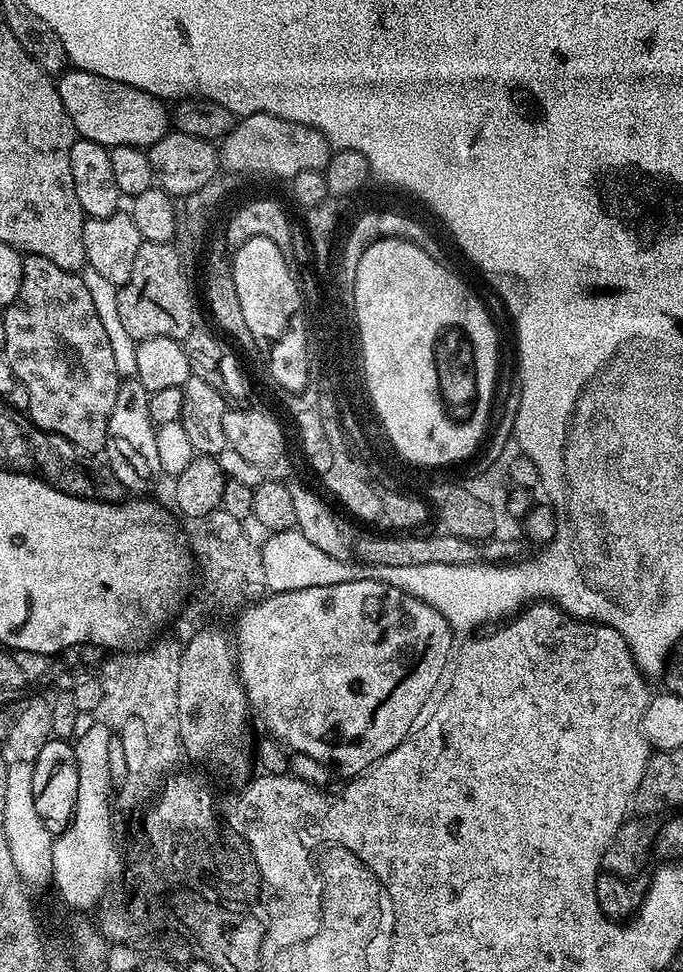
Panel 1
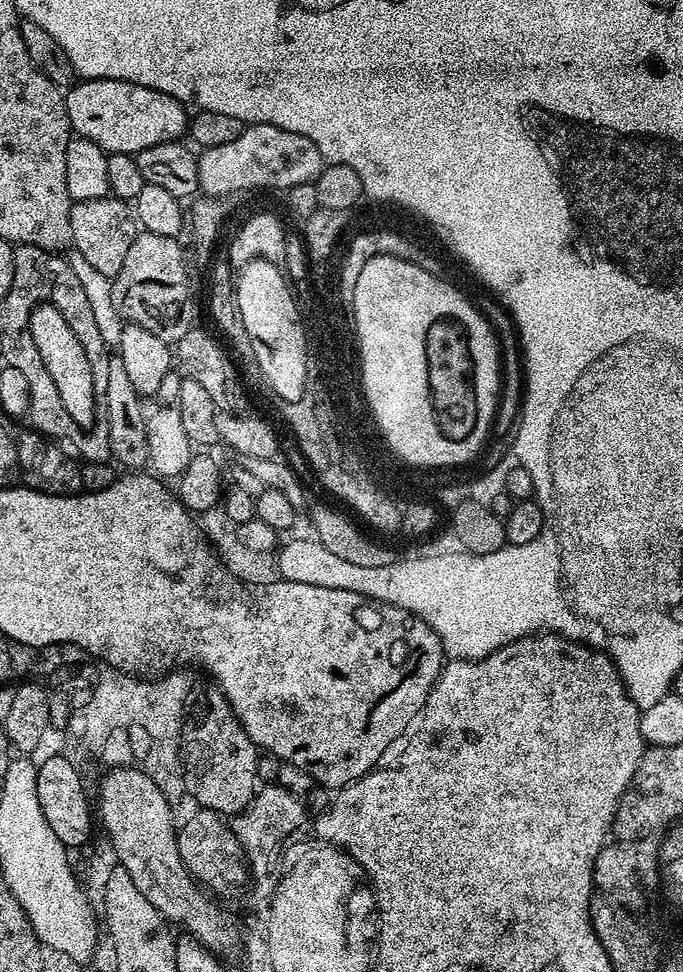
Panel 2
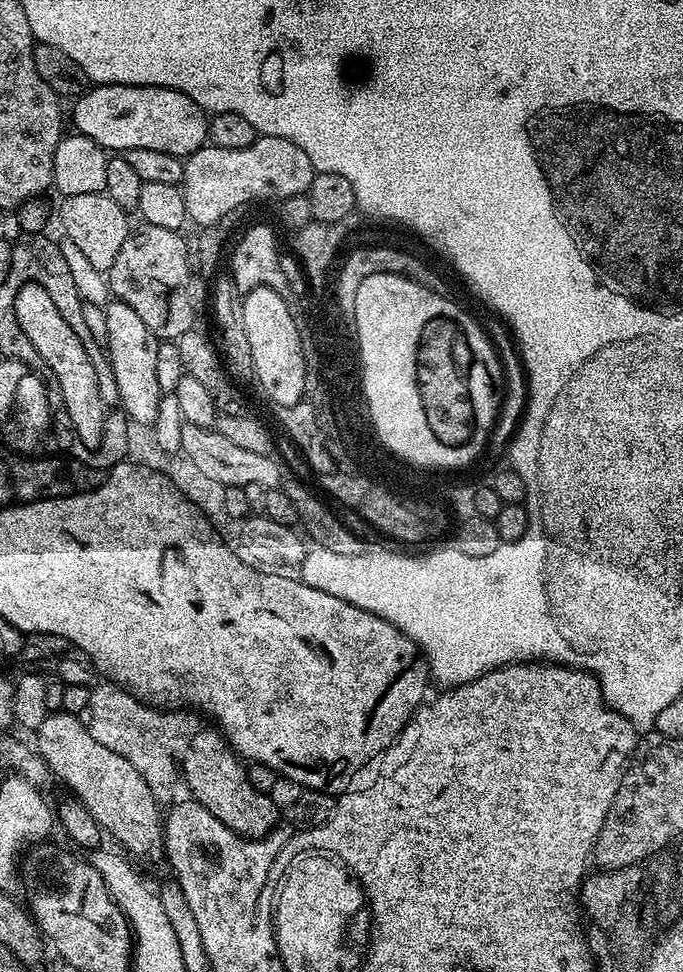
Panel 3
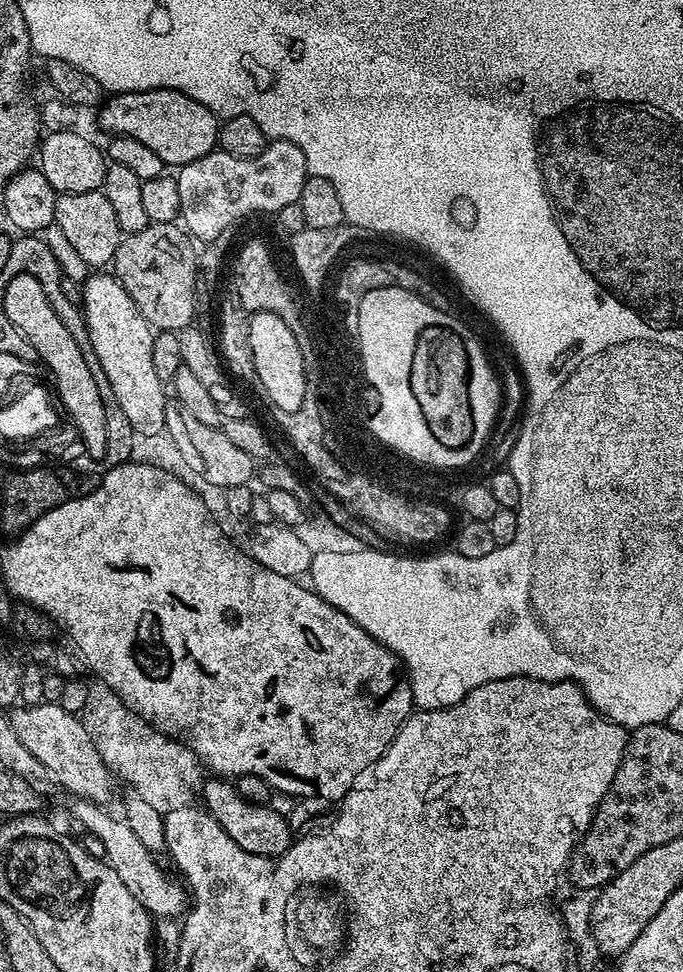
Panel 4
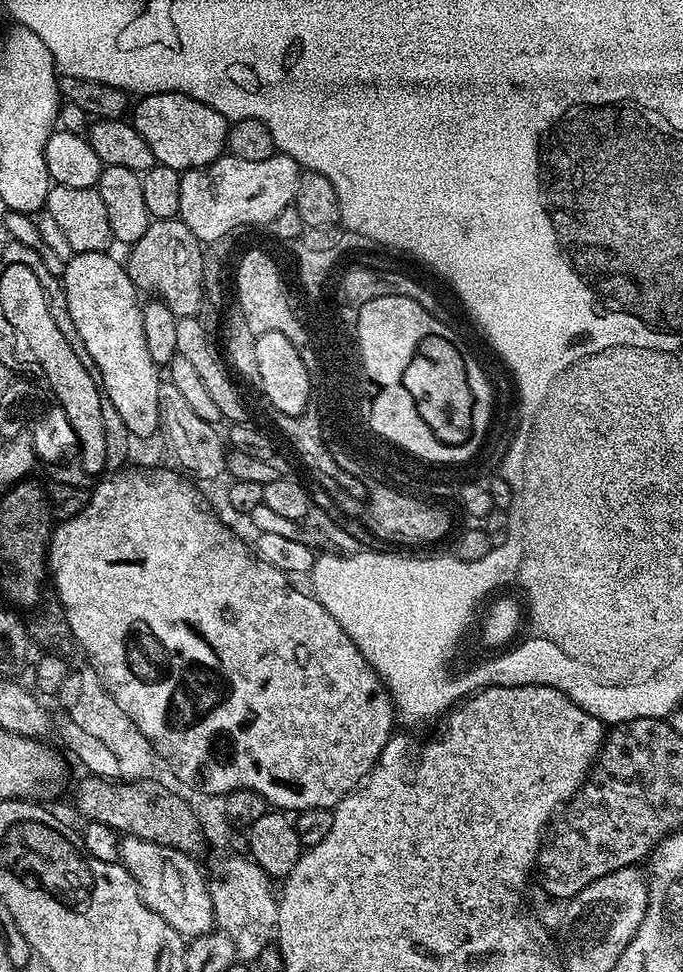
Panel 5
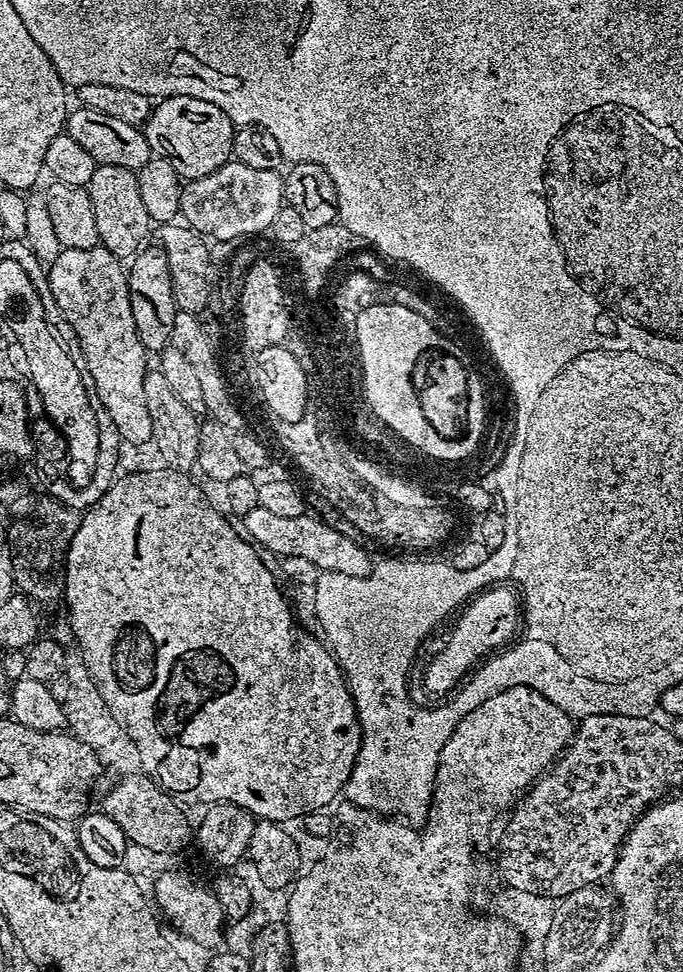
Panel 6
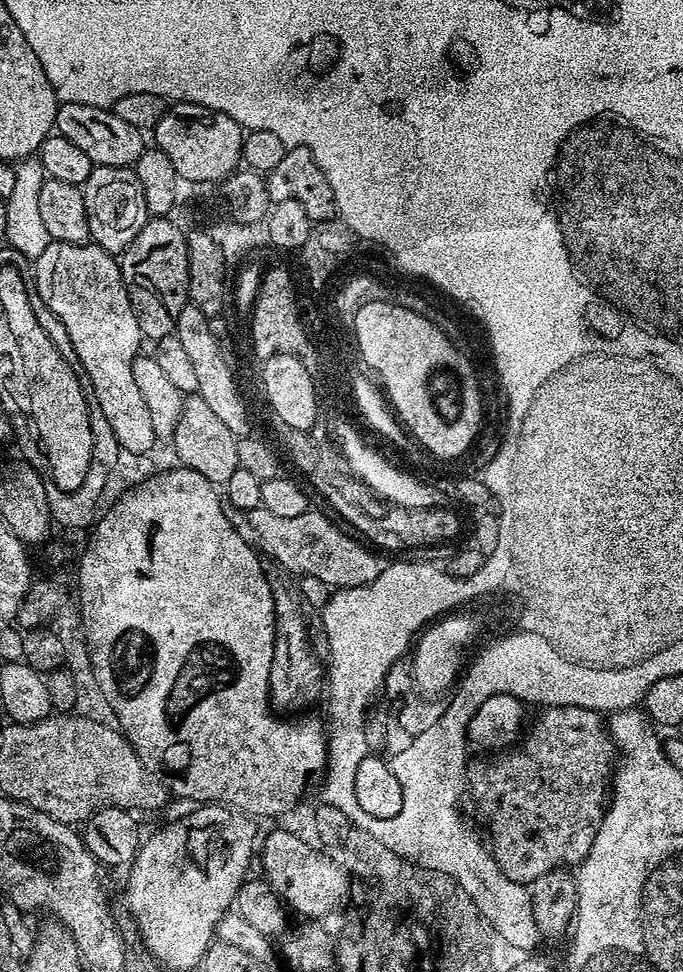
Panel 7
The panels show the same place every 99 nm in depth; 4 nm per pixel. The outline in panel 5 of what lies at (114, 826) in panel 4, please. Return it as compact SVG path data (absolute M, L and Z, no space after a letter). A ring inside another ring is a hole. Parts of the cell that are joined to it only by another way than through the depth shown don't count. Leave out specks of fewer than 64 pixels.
M125 835L120 841L120 863L134 878L139 887L139 894L143 904L148 909L159 914L184 939L196 939L203 936L212 928L213 904L210 902L206 878L198 868L196 858L187 852L178 851L177 848L164 847L137 836Z

